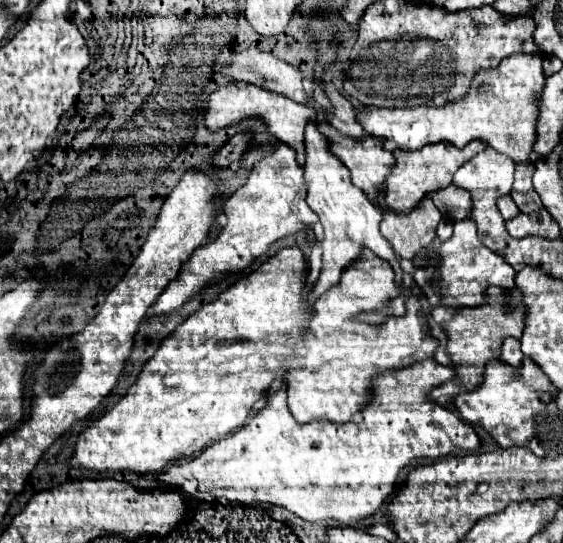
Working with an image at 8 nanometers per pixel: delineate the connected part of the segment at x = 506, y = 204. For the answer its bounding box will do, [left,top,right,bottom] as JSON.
[497,195,519,221]

